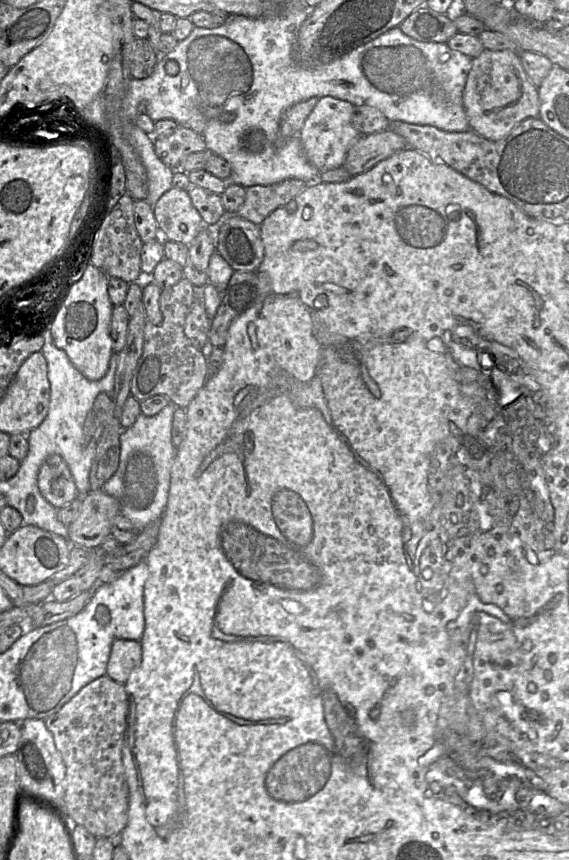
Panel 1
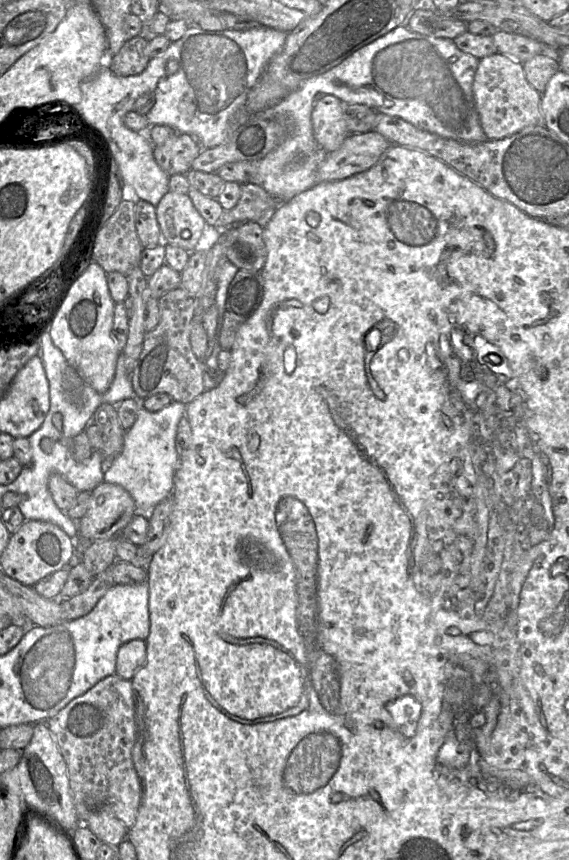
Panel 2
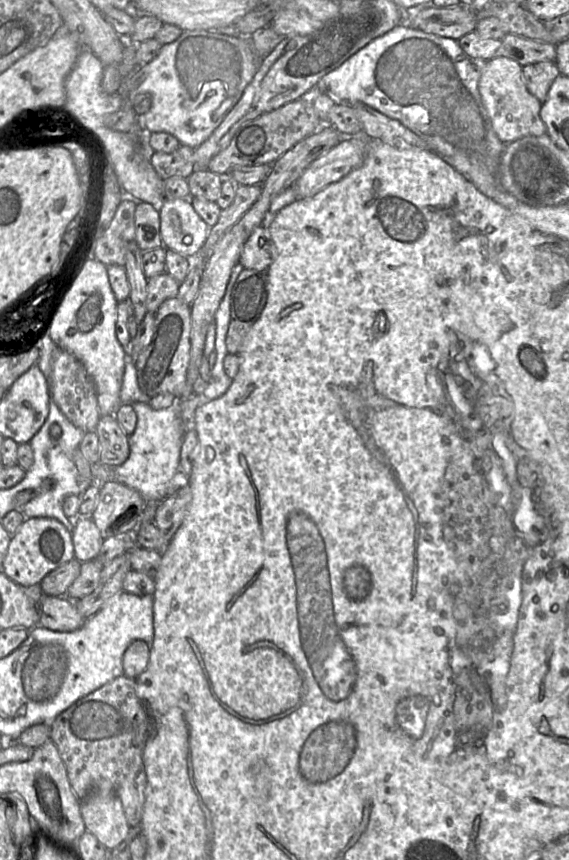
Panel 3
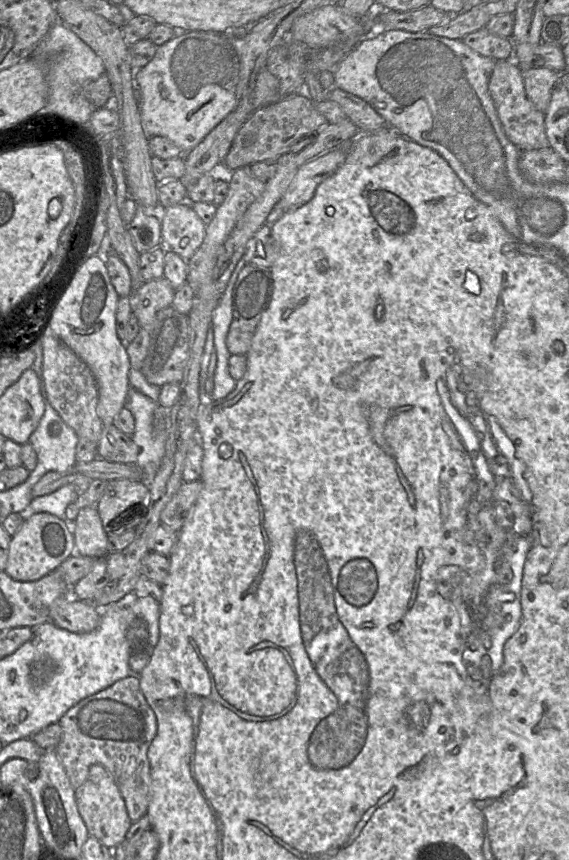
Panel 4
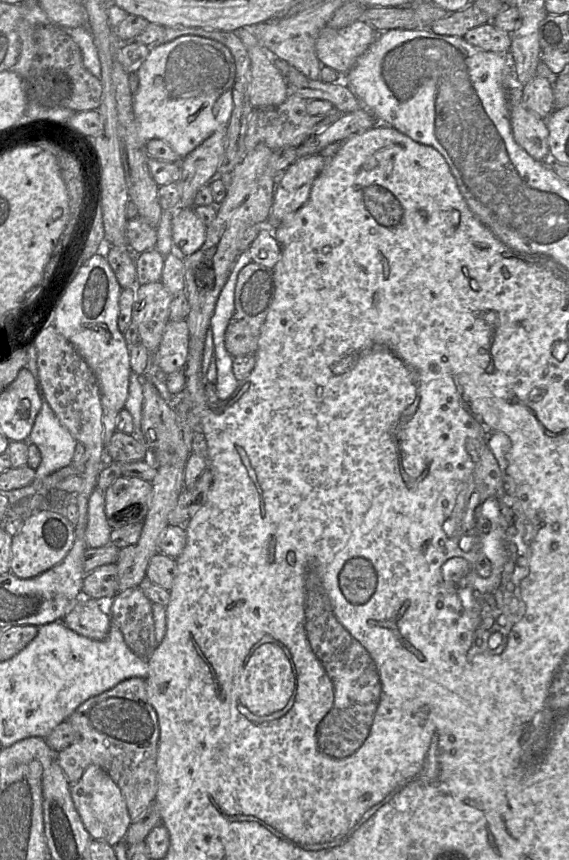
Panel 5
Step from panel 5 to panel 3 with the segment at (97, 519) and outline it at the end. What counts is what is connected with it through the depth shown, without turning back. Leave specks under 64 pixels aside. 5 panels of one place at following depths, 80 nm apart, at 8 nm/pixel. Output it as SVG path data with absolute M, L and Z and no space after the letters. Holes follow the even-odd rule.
M91 516L75 518L72 531L74 558L81 563L94 560L100 552L103 540Z

